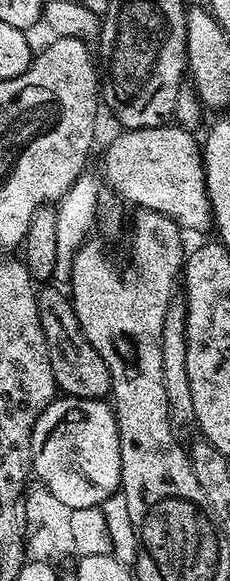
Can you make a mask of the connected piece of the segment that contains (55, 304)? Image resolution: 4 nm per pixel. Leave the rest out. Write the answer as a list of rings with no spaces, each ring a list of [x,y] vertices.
[[[46,284],[38,290],[38,311],[40,312],[40,328],[46,337],[52,360],[52,376],[55,387],[63,395],[71,398],[105,399],[110,394],[110,373],[108,364],[88,344],[84,332],[80,328],[80,320],[76,320],[74,304],[65,293],[54,284]]]

